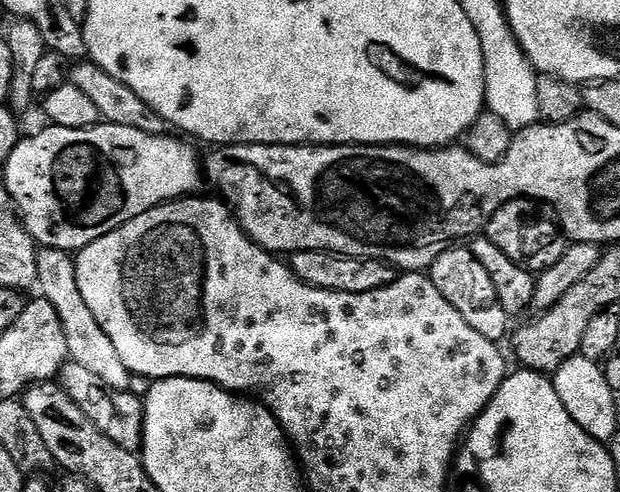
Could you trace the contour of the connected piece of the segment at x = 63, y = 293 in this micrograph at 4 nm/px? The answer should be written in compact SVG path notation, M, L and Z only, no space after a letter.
M42 248L37 254L37 285L40 296L46 297L51 307L59 311L63 331L67 334L69 361L79 363L79 367L87 367L87 371L99 375L99 379L103 379L103 383L107 383L114 391L127 390L129 369L123 363L123 359L119 359L115 343L111 343L107 331L99 327L95 315L91 315L91 307L87 307L79 291L76 260L66 250Z

